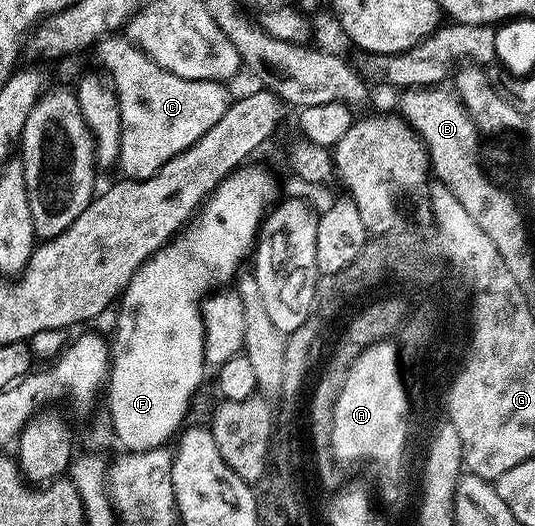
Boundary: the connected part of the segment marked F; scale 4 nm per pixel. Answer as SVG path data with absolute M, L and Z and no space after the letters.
M253 164L236 169L231 176L218 183L192 224L154 257L141 264L139 271L135 271L131 283L127 283L119 298L117 326L111 333L107 408L114 423L114 434L118 436L122 450L142 453L148 449L162 448L168 442L165 440L169 436L172 438L186 424L185 416L189 413L189 404L192 403L193 396L207 372L205 324L201 318L200 304L210 291L224 290L228 286L225 284L229 280L230 284L242 272L241 264L250 260L262 232L267 216L265 204L278 200L276 179L267 170Z

